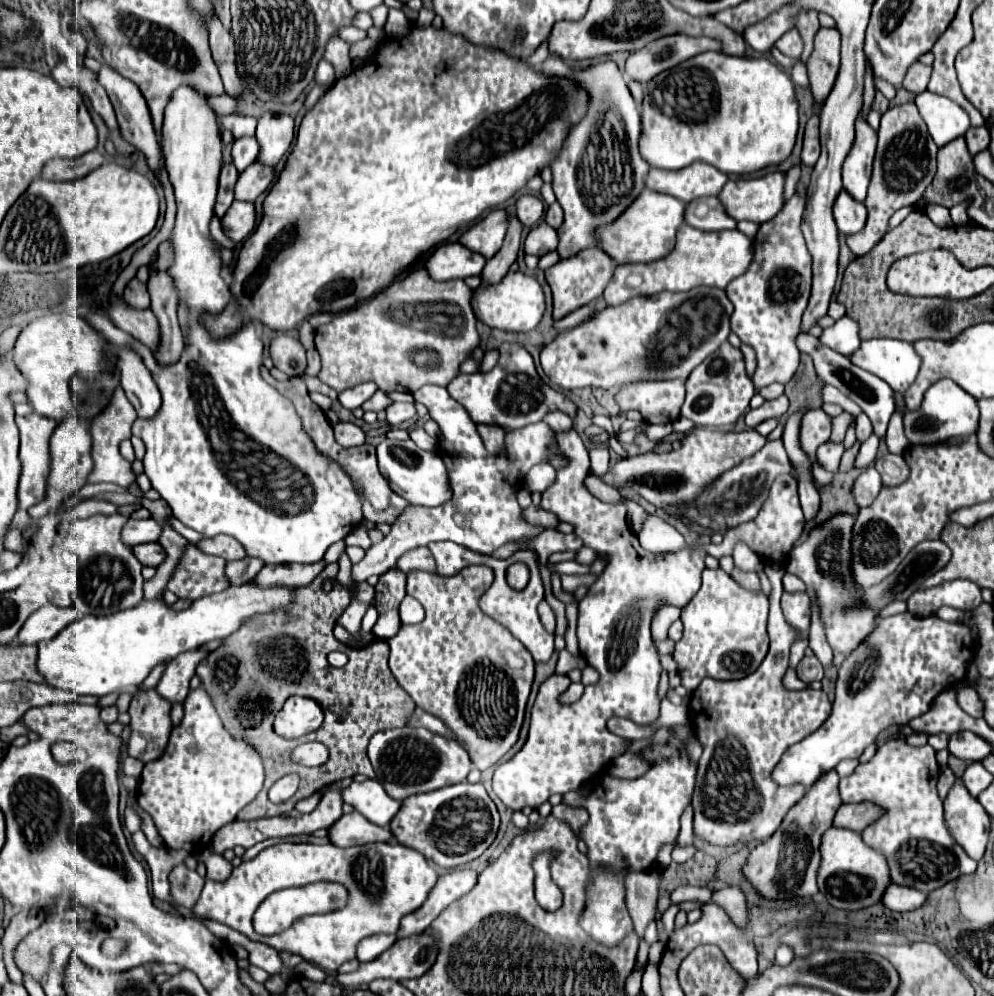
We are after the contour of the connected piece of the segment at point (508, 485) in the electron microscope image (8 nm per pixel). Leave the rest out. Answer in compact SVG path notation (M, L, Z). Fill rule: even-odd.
M423 385L412 395L415 401L427 407L431 419L435 419L441 429L439 455L447 467L453 499L439 507L407 507L391 525L389 535L381 543L373 545L365 553L363 561L353 565L353 579L357 583L367 581L371 575L383 575L395 567L403 553L431 541L453 541L471 551L493 553L509 541L541 535L545 529L541 525L531 525L523 517L523 509L517 503L517 493L523 487L525 475L535 463L541 463L543 459L549 459L549 463L555 467L563 467L563 463L567 463L555 447L555 433L543 421L505 433L505 447L499 453L489 453L475 429L473 419L455 399L451 399L445 387ZM547 443L551 443L551 451L547 451Z

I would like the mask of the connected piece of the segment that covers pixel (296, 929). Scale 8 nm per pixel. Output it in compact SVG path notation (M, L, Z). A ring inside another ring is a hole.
M279 843L263 849L251 861L243 861L235 867L235 875L231 875L231 879L223 883L207 879L193 911L247 935L251 941L267 943L277 951L285 949L289 953L297 953L323 971L335 973L343 961L355 957L355 947L361 939L377 933L395 935L399 921L427 901L437 879L437 871L419 851L399 843L375 843L347 849L333 843ZM315 881L337 881L349 891L349 903L327 915L299 919L293 927L277 935L259 935L253 929L253 913L267 895Z

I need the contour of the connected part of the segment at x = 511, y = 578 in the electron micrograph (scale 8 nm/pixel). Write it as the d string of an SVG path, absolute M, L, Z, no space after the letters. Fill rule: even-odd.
M516 562L507 569L507 583L509 583L509 587L513 587L517 591L526 587L529 578L529 569L522 562Z

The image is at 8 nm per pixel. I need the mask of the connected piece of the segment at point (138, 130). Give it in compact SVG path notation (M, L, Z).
M103 63L101 69L99 69L99 83L105 87L105 91L107 91L111 103L113 103L113 107L115 107L117 123L119 123L119 129L121 129L123 139L129 141L131 145L135 145L139 151L143 151L145 157L147 157L149 167L151 167L153 171L157 171L157 167L159 167L159 143L157 143L157 135L155 135L153 125L151 125L149 107L147 107L147 103L145 103L145 99L143 99L143 95L141 95L141 91L139 91L139 87L137 87L133 81L121 77L117 71L113 71L113 69L111 69L109 65L105 65L105 63Z

